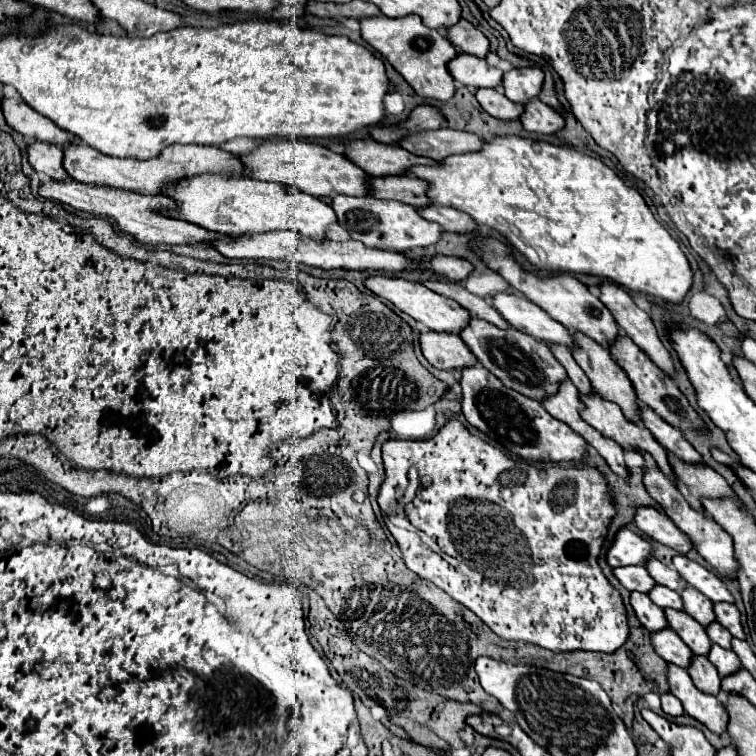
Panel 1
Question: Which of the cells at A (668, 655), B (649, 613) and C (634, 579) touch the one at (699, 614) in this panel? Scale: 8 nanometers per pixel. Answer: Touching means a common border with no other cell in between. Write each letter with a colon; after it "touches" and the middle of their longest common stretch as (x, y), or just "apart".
A: apart
B: apart
C: apart

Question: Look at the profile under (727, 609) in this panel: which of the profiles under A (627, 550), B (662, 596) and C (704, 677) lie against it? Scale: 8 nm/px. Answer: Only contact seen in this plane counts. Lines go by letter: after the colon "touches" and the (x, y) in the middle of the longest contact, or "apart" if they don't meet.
A: apart
B: apart
C: apart

